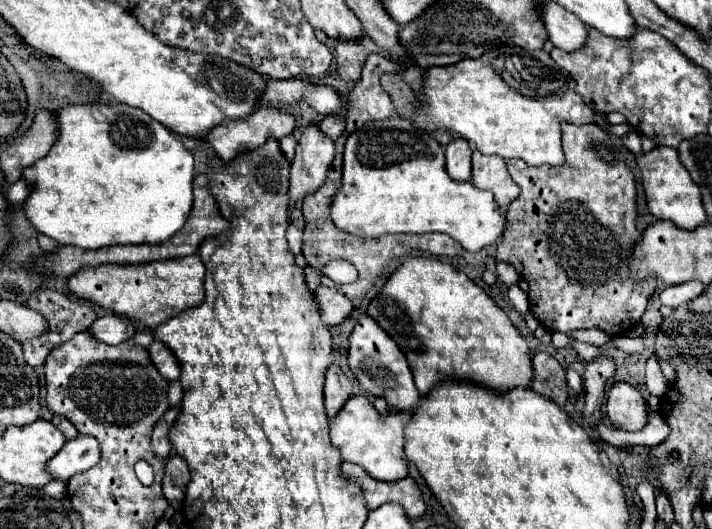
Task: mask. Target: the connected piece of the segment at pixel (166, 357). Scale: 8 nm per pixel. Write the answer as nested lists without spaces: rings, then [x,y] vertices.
[[[153,341],[147,351],[149,351],[149,357],[151,357],[155,369],[161,373],[161,377],[165,377],[165,381],[175,381],[179,377],[177,359],[173,357],[173,353],[163,343]]]

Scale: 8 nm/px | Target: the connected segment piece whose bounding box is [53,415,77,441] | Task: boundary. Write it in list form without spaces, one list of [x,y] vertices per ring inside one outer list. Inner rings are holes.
[[[55,415],[53,417],[53,425],[65,435],[65,439],[67,441],[71,441],[73,437],[77,437],[77,429],[71,425],[71,421],[67,421],[65,417],[59,417],[59,415]]]

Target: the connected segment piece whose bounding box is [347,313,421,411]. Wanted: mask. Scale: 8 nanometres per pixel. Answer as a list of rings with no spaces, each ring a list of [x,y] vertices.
[[[365,313],[359,315],[359,319],[355,321],[353,331],[349,335],[347,361],[349,361],[353,375],[361,383],[361,387],[375,397],[383,397],[391,405],[391,409],[411,411],[419,405],[421,395],[413,383],[413,375],[411,375],[405,355],[401,353],[397,343],[379,325],[375,325],[375,321],[371,317],[367,317]]]

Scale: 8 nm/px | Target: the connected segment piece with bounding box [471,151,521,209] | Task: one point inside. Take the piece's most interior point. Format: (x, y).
(489, 172)

